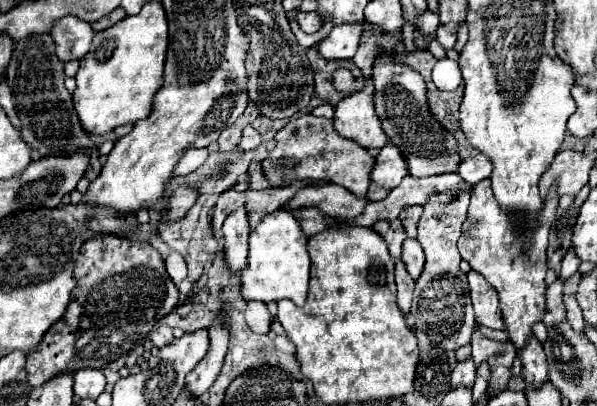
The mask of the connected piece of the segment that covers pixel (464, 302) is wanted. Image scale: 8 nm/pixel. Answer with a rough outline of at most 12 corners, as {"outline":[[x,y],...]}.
{"outline":[[467,190],[431,194],[411,320],[457,350],[475,326],[457,240]]}

